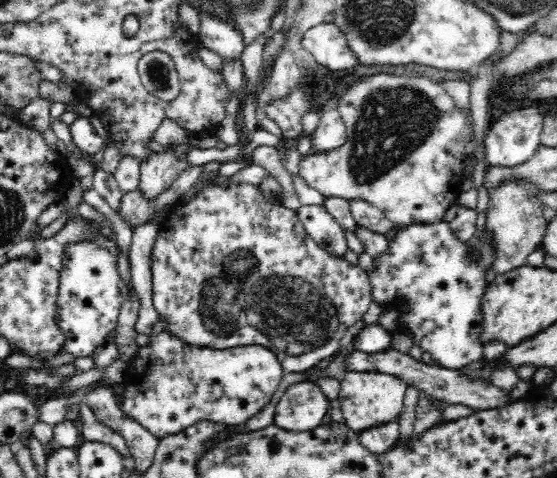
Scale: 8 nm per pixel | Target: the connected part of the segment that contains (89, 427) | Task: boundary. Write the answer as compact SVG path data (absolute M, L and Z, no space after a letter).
M82 409L78 419L83 441L103 442L116 449L116 452L124 458L129 455L128 445L124 437L110 429L108 425L102 424L96 416L90 414L87 409Z

